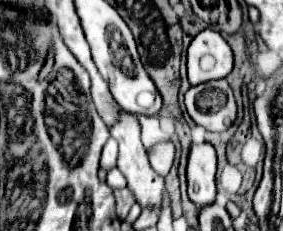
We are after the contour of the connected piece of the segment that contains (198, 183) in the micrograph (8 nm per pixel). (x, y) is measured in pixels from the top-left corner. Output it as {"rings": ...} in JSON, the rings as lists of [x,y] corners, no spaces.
{"rings":[[[210,144],[190,148],[188,156],[188,196],[198,206],[216,200],[216,152]]]}

